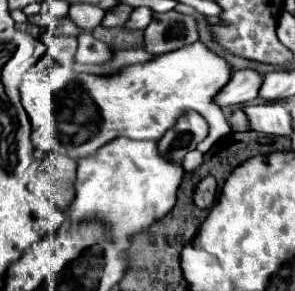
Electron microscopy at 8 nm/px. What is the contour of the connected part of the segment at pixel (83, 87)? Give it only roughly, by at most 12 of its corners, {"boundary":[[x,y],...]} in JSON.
{"boundary":[[197,41],[113,77],[67,67],[19,91],[39,151],[161,139],[181,113],[231,131],[233,69]]}

